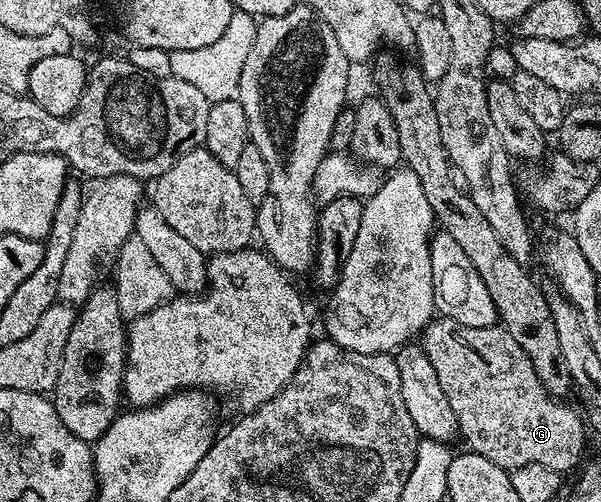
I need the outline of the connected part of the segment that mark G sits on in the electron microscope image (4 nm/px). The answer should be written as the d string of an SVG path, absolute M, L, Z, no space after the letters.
M435 318L423 329L421 343L429 362L433 362L433 370L437 370L441 390L445 390L449 406L453 406L453 414L457 414L459 436L467 439L466 447L470 451L508 470L540 464L566 474L570 468L578 466L583 456L583 428L585 432L585 420L580 409L570 408L563 404L567 402L560 402L549 395L545 386L541 386L541 378L537 378L537 370L533 370L533 362L529 362L525 350L513 342L503 327L474 328L461 326L456 320Z

